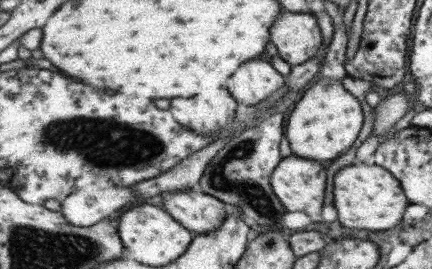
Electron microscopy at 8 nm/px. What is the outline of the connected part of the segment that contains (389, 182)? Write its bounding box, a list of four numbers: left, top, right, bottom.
[334,162,406,230]

